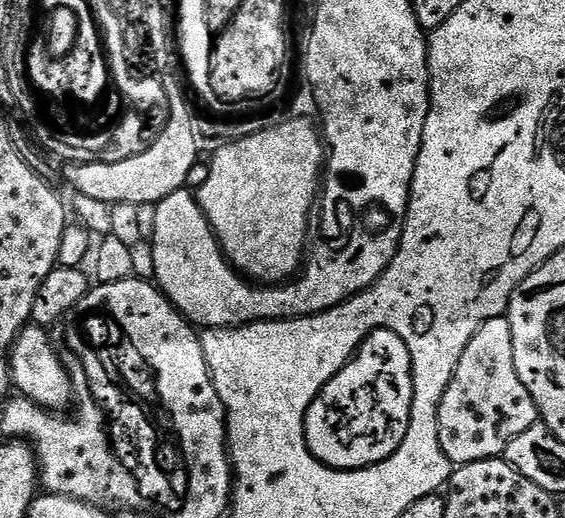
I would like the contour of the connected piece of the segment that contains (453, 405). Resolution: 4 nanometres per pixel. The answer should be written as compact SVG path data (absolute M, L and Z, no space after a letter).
M507 315L490 318L490 322L482 325L474 338L470 338L466 350L462 350L462 358L458 358L458 366L450 378L450 386L446 386L446 394L442 394L438 410L438 442L446 458L454 466L479 463L482 459L503 457L509 442L518 438L518 434L526 434L526 430L530 430L536 423L536 403L530 398L526 386L522 386L518 370L514 370L512 335Z

